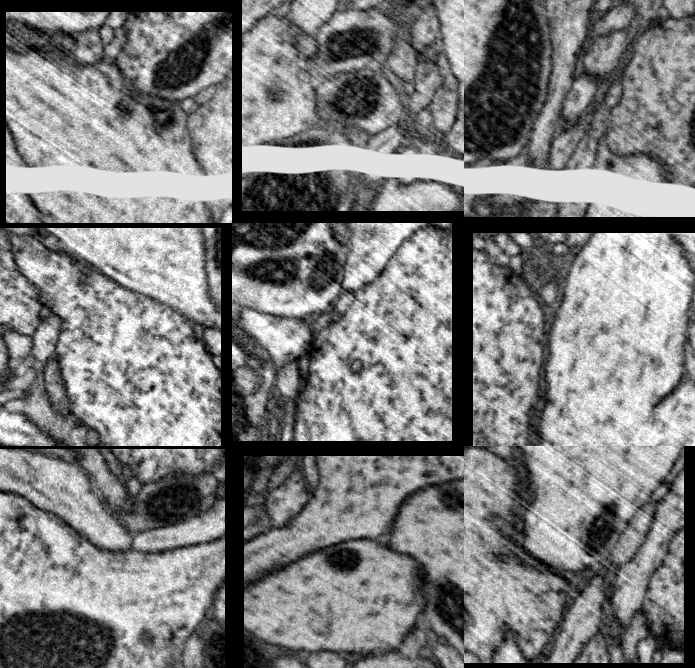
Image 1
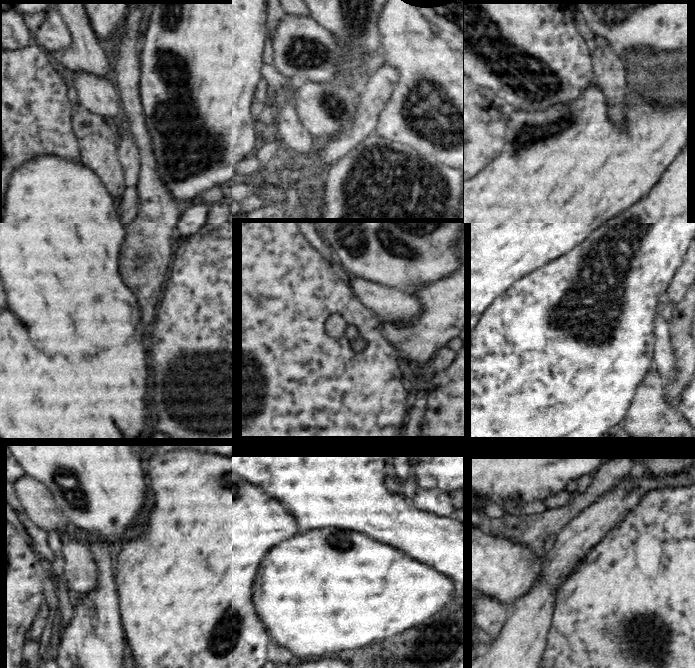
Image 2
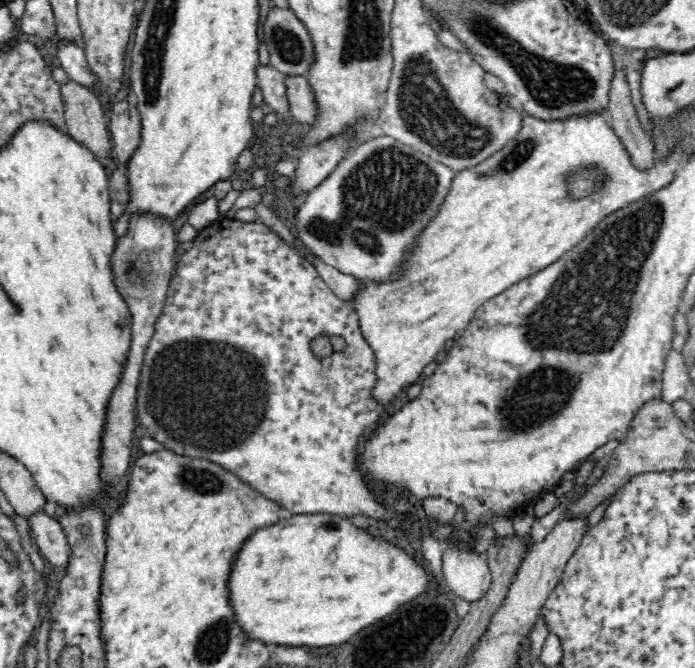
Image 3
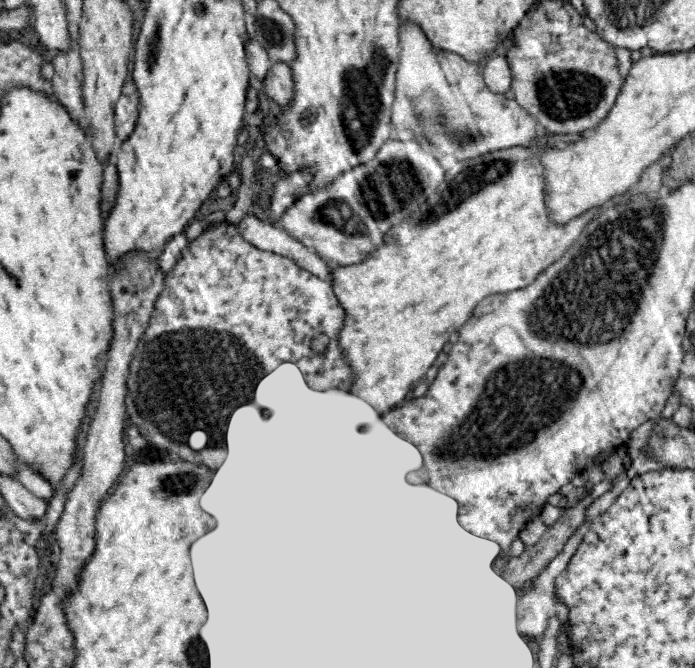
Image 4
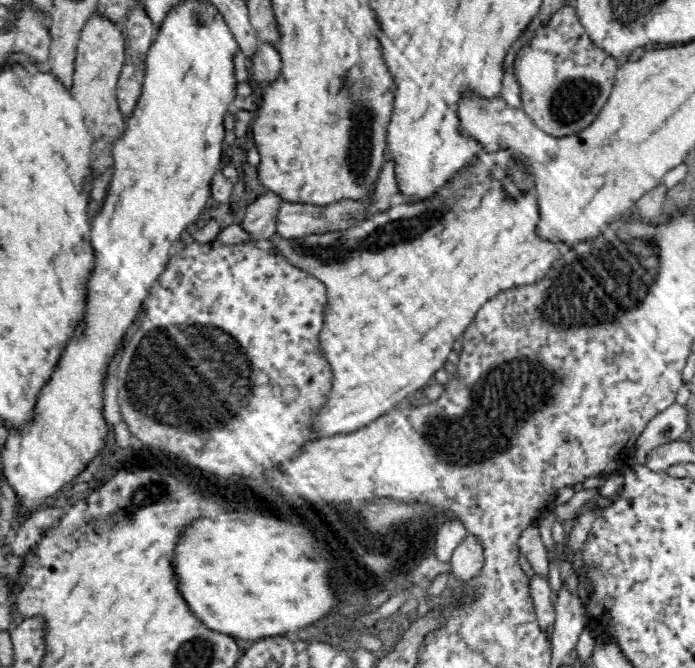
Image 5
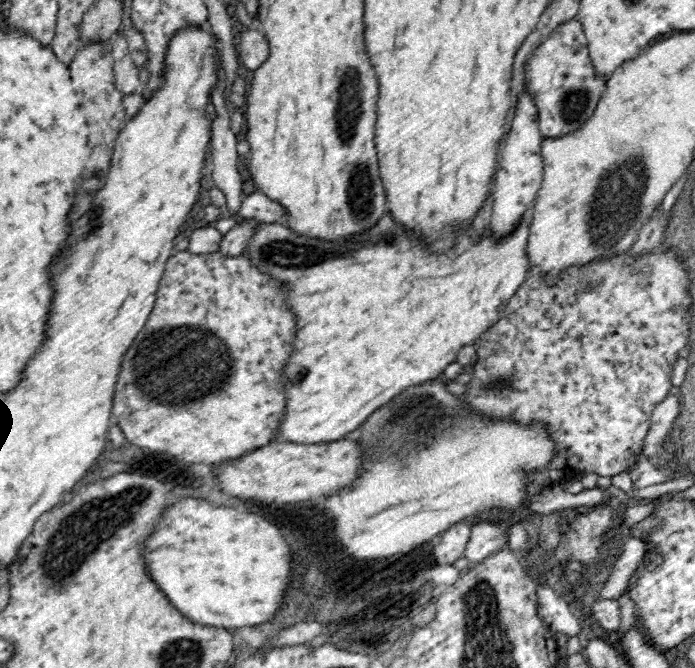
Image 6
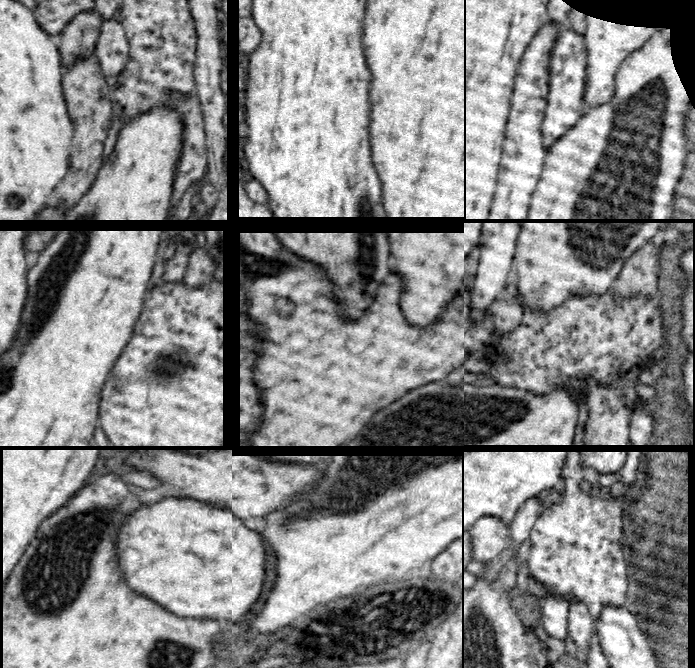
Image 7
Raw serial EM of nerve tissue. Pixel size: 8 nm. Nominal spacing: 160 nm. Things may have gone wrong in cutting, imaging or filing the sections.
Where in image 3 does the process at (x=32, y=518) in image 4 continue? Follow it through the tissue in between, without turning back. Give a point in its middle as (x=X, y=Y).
(x=51, y=540)

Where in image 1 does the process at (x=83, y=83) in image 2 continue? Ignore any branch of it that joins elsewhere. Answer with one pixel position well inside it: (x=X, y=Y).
(x=582, y=90)

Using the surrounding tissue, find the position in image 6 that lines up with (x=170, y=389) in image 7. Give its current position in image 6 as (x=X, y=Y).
(x=179, y=381)

